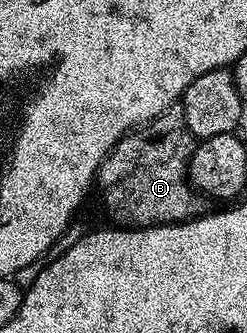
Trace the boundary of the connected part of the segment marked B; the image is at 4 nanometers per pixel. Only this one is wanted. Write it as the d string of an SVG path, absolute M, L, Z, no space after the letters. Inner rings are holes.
M180 103L123 137L108 152L98 174L98 189L100 185L104 205L116 220L113 222L124 227L174 225L197 216L202 197L188 179L188 164L197 144Z

